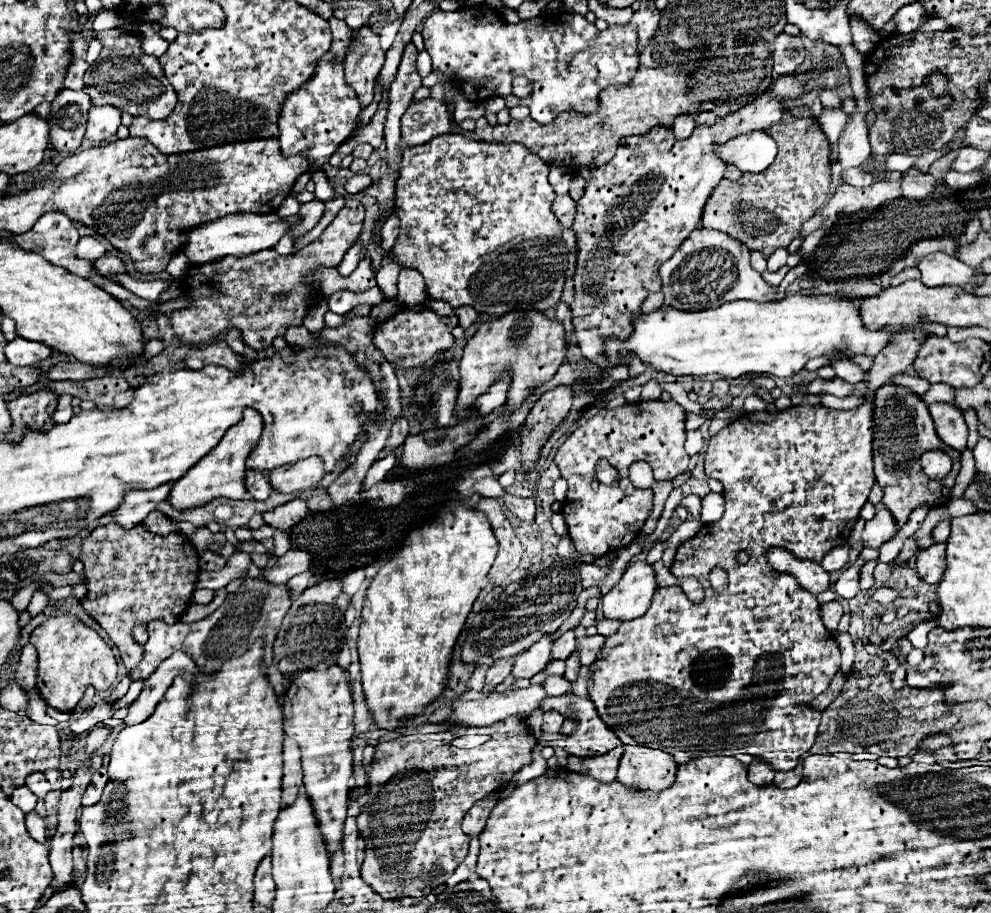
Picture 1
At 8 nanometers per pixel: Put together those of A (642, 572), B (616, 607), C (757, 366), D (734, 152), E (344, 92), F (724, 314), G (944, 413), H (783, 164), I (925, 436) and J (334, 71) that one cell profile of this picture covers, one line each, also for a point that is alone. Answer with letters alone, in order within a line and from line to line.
A B
C F
D
E J
G
H
I

